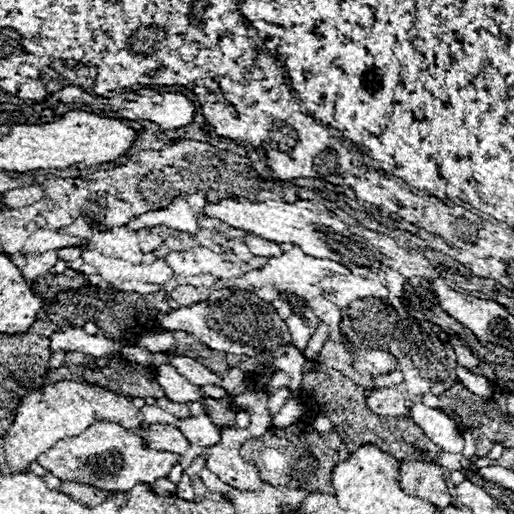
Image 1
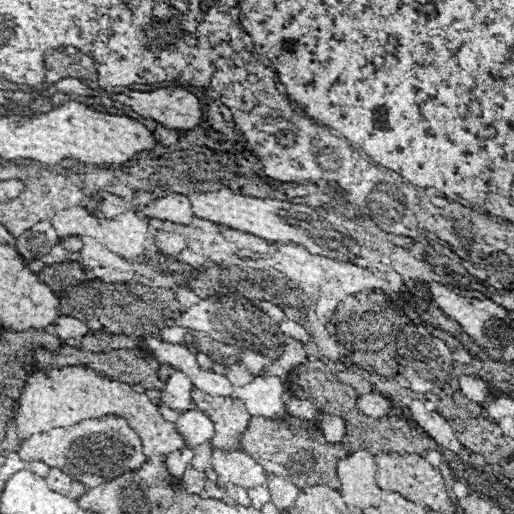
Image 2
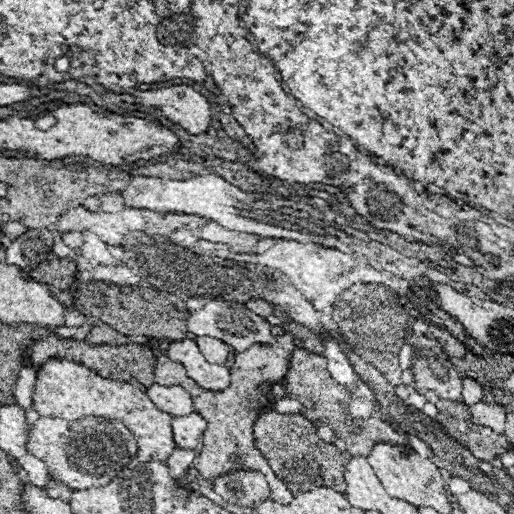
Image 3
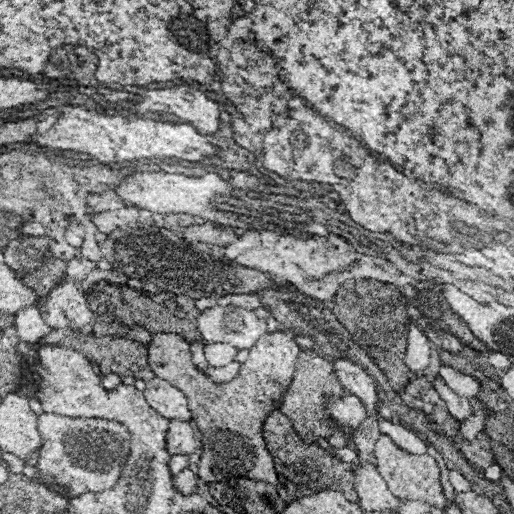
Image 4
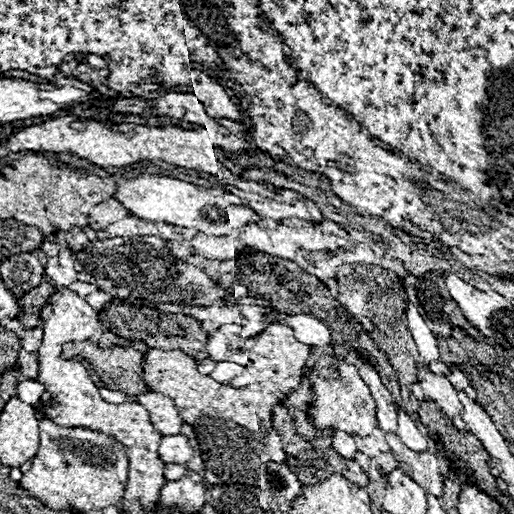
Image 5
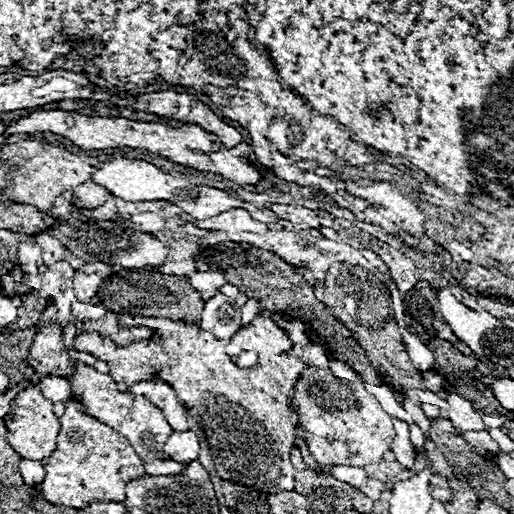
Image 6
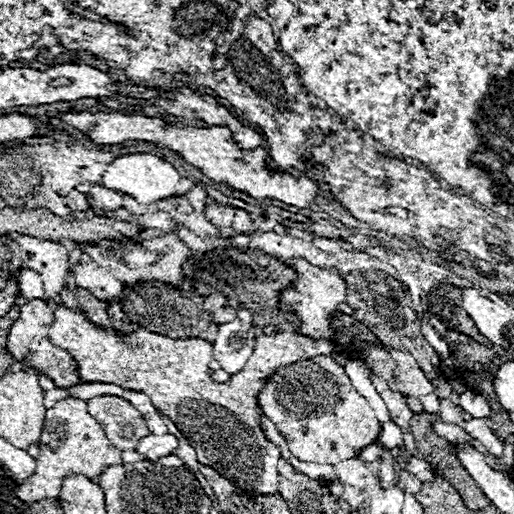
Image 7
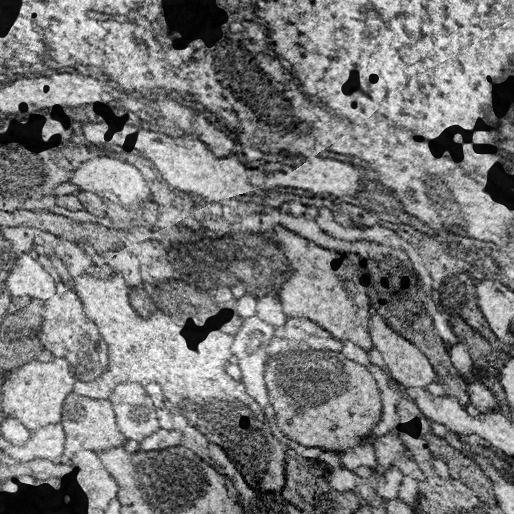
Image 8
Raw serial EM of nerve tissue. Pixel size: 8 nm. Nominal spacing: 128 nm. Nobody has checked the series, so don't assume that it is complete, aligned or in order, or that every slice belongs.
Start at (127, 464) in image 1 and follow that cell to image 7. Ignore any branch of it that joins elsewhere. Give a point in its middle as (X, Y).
(73, 442)

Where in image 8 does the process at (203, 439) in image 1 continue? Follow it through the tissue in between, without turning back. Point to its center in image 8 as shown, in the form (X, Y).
(164, 439)

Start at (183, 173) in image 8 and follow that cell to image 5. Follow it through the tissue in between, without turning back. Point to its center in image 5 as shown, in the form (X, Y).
(114, 146)

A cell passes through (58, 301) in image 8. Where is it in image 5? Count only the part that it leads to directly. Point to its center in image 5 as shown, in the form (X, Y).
(29, 364)

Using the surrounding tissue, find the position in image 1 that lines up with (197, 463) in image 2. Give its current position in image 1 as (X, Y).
(193, 469)

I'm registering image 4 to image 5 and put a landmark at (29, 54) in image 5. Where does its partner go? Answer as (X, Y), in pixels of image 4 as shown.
(24, 45)

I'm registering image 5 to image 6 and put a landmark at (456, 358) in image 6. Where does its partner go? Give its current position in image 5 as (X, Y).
(470, 343)

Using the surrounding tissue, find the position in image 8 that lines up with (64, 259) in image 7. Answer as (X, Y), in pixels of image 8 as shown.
(65, 256)

